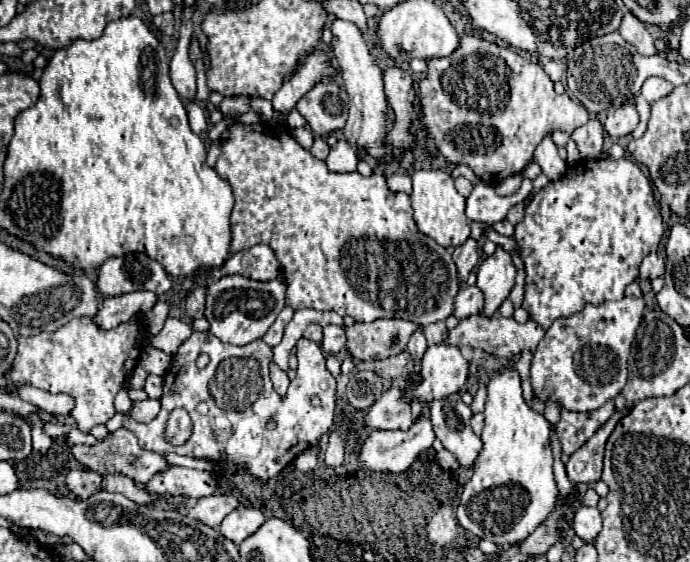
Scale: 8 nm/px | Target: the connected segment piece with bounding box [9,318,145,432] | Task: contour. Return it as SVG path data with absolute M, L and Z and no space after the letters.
M75 318L55 332L19 336L19 350L9 376L17 384L73 396L75 408L71 410L71 416L81 432L89 432L115 414L113 398L125 386L131 370L139 364L143 336L145 324L141 318L133 318L111 330L89 326L89 318Z

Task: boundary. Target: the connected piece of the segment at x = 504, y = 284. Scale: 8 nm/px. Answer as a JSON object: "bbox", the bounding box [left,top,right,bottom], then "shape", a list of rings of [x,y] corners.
{"bbox":[477,246,515,318],"shape":[[[497,246],[495,254],[489,256],[477,270],[477,288],[485,296],[485,304],[481,316],[491,318],[501,302],[507,298],[509,290],[515,284],[515,266],[511,262],[509,252]]]}

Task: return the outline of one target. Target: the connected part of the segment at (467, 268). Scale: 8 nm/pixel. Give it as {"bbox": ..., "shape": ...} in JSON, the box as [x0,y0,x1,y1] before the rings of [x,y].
{"bbox":[453,238,479,288],"shape":[[[469,238],[465,244],[457,246],[453,252],[453,262],[457,264],[457,272],[459,272],[459,286],[463,288],[467,282],[467,276],[479,262],[479,244]]]}

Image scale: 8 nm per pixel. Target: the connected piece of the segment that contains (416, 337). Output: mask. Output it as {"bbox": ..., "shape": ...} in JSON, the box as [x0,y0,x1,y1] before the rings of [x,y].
{"bbox":[407,328,427,380],"shape":[[[417,328],[417,330],[411,334],[409,344],[407,344],[407,350],[409,350],[411,358],[413,358],[411,368],[413,368],[413,372],[415,372],[415,380],[419,380],[419,358],[421,358],[423,352],[427,350],[427,342],[425,342],[425,336],[423,336],[423,330],[421,330],[421,328]]]}

